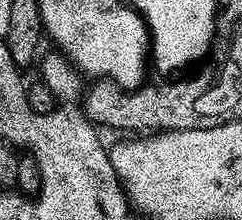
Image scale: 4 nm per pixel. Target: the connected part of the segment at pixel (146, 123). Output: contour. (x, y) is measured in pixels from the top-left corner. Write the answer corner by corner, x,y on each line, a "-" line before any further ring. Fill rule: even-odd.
193,71
185,80
182,78
164,78
161,84
148,84
135,90
125,90
113,80
97,79
87,85
83,93
83,113
93,125
105,124
108,128
129,128
129,133
136,134
139,128
177,132
178,130
206,130
209,123
222,126
221,120
207,120
200,116
202,102
192,102
192,96
202,92
202,74
-
92,84
92,85
90,85

